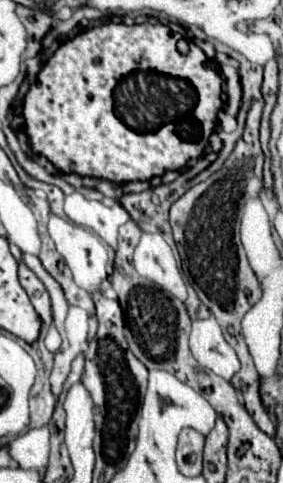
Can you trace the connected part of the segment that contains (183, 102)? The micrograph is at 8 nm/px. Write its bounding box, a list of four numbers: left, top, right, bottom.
[22,22,222,184]

